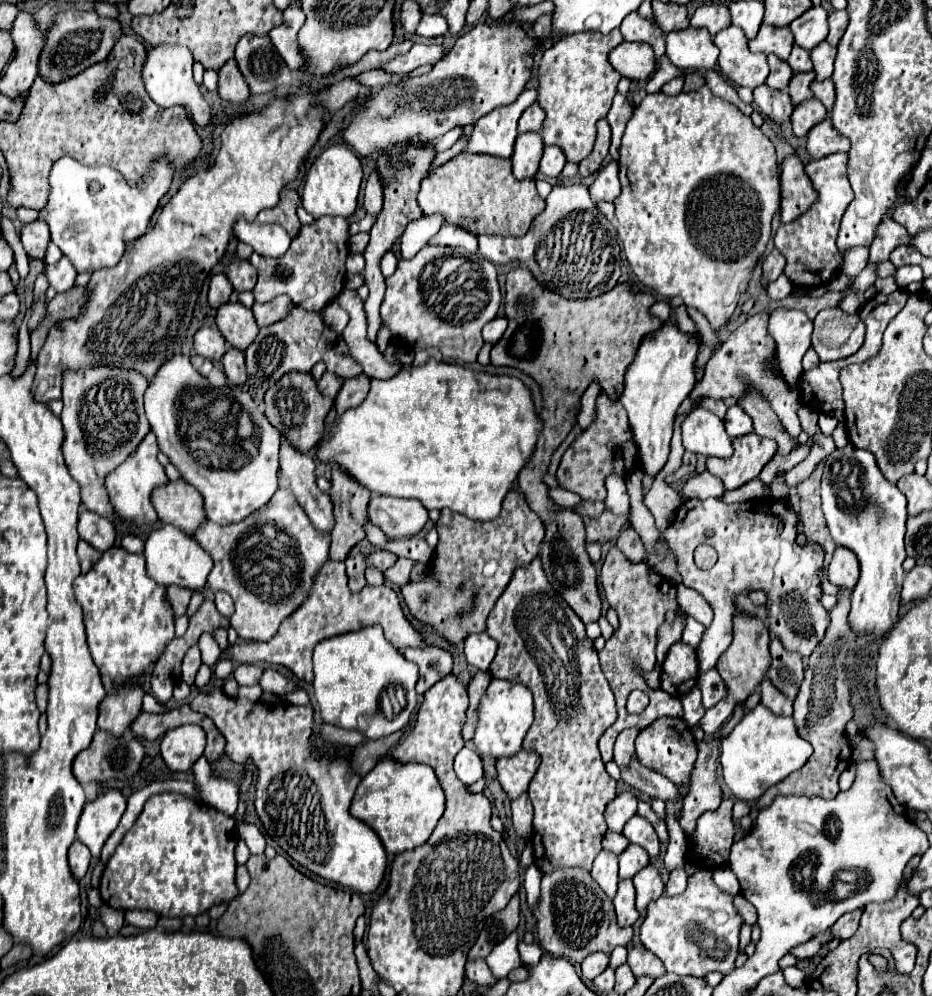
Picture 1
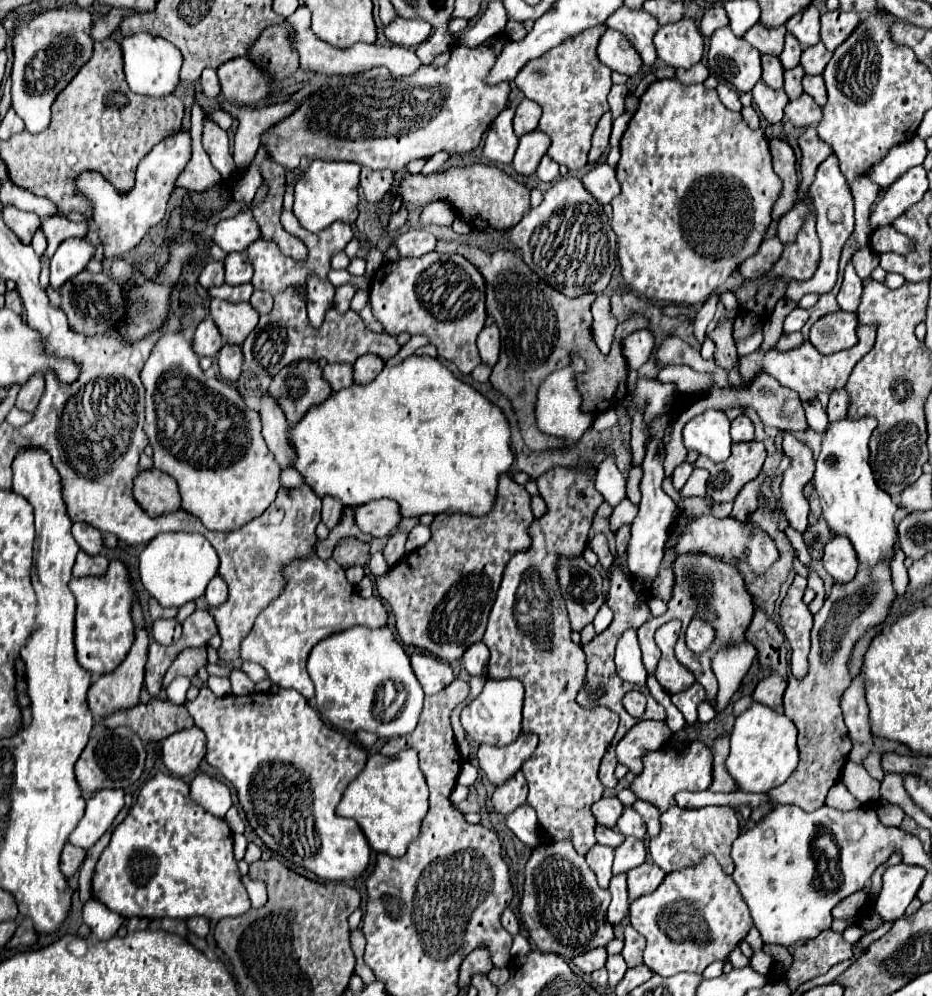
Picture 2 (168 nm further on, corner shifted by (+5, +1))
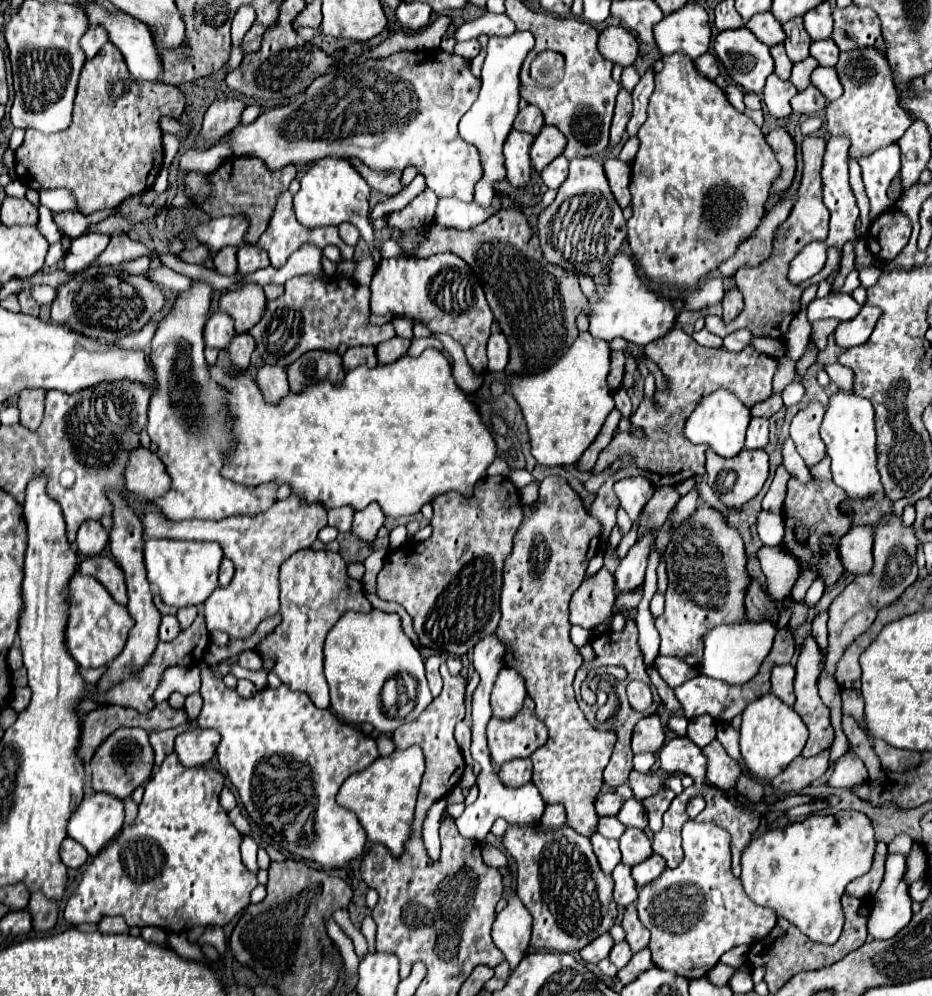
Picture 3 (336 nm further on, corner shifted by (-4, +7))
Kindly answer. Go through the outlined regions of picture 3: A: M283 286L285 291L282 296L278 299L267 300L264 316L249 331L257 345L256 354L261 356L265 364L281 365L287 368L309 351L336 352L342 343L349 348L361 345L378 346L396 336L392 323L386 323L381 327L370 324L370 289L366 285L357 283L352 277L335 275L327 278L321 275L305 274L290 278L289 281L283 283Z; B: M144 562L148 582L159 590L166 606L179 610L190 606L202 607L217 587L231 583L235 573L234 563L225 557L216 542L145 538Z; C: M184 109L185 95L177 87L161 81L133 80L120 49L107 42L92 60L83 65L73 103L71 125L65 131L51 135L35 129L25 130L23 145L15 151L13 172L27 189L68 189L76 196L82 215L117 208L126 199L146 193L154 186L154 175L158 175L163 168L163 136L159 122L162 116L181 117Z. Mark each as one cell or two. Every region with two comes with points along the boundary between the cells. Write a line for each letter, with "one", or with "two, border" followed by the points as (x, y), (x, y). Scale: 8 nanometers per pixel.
A: one
B: two, border (224, 556), (219, 562), (219, 585)
C: one

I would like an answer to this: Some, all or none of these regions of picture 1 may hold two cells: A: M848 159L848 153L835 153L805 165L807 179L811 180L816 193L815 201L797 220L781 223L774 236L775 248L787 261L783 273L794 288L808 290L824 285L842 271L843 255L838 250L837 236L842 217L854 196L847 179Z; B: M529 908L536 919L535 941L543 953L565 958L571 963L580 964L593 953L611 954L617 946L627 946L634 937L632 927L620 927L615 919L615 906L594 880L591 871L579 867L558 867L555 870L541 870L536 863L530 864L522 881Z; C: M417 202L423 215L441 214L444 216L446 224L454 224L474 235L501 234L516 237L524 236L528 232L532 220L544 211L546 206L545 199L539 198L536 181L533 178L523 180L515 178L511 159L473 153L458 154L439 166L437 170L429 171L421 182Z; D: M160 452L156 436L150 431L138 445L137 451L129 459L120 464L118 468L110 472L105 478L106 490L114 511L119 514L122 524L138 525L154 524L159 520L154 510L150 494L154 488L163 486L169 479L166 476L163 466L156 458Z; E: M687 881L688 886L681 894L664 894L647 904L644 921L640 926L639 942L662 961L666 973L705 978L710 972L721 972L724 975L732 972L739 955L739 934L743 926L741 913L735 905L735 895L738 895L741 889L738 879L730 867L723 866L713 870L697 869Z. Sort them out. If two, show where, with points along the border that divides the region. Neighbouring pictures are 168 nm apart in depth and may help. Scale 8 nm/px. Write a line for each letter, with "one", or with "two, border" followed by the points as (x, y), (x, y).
A: one
B: two, border (544, 870), (540, 878), (538, 899), (532, 909)
C: one
D: one
E: two, border (712, 870), (713, 880), (721, 888), (734, 895)

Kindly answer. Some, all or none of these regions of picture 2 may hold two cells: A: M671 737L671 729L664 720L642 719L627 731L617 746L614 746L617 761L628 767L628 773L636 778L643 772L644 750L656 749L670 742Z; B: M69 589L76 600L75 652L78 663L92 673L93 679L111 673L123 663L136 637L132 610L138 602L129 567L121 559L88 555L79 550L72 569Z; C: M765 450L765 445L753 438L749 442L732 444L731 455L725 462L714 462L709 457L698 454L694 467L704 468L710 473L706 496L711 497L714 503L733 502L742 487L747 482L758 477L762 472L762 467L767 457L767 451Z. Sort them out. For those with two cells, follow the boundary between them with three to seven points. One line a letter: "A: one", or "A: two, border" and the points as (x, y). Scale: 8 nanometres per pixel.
A: one
B: two, border (110, 560), (106, 571), (100, 575), (72, 577)
C: one

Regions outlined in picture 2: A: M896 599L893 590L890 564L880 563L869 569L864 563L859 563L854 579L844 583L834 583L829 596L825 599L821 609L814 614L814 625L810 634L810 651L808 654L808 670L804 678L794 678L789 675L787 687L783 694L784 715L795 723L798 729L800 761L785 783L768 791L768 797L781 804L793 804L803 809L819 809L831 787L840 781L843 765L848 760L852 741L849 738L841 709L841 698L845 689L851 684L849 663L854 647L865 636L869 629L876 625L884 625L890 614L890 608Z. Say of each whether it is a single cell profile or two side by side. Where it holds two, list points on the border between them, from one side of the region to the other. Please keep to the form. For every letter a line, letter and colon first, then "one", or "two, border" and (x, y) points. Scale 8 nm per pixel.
A: one

